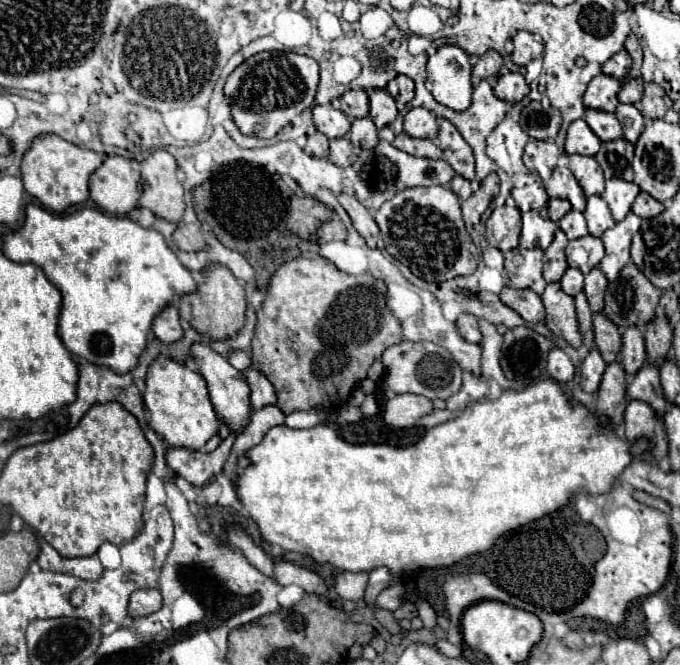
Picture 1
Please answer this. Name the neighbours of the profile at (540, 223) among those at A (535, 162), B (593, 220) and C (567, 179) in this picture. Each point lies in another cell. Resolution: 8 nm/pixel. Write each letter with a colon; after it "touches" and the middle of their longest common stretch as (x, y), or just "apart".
A: apart
B: apart
C: apart

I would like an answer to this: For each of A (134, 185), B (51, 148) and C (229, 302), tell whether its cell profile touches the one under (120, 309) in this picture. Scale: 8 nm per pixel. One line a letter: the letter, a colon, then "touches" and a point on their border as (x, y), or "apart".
A: touches (109, 213)
B: touches (46, 208)
C: touches (188, 294)

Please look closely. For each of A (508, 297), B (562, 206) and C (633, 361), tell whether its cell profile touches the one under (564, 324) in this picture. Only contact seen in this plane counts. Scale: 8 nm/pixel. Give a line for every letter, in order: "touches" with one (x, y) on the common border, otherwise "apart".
A: touches (544, 308)
B: apart
C: apart

